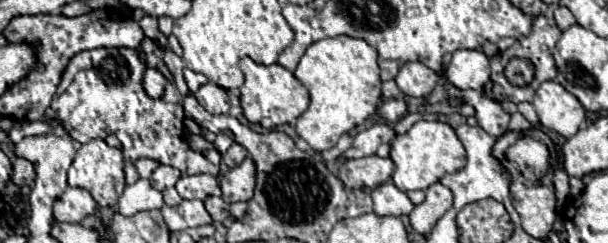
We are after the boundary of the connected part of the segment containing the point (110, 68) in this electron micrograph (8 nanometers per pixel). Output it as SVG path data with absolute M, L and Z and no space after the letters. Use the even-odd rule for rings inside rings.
M144 37L138 49L120 47L80 51L70 59L62 75L52 109L58 113L58 119L62 121L68 135L80 143L88 143L90 139L104 139L106 135L114 133L122 143L126 163L150 157L162 165L170 165L182 171L182 175L210 173L216 177L220 169L212 165L202 153L192 151L184 139L182 95L178 93L174 77L164 65L162 57L164 49L148 37ZM150 67L158 69L166 77L166 89L160 99L148 97L142 87L144 71Z

